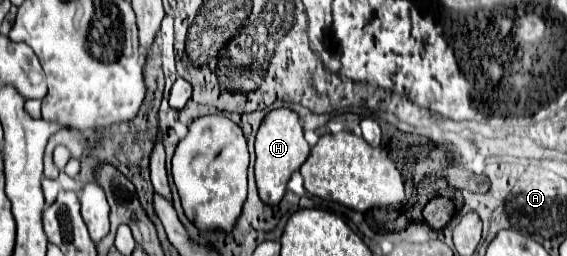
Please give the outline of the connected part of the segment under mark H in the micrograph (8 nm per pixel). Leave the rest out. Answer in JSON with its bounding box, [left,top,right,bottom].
[255,108,309,206]

